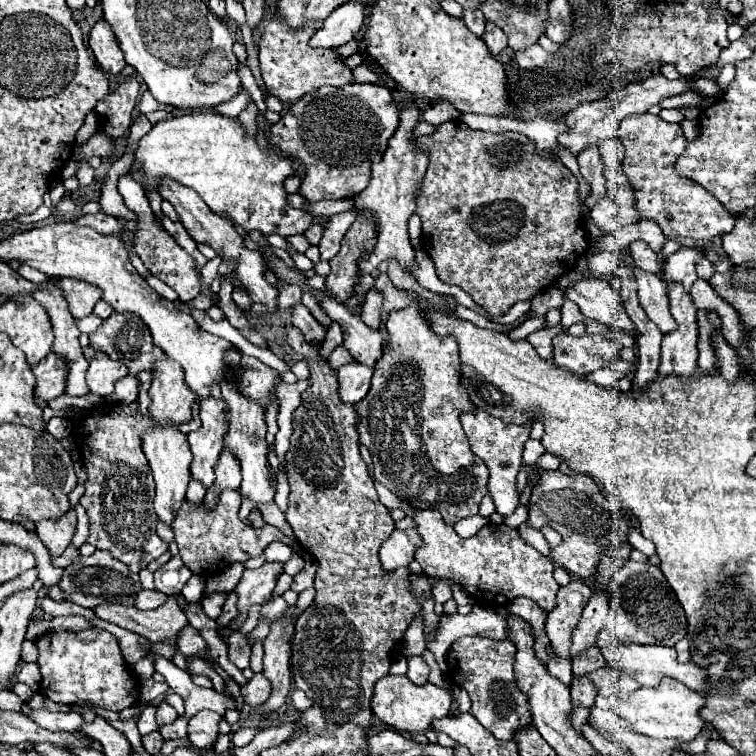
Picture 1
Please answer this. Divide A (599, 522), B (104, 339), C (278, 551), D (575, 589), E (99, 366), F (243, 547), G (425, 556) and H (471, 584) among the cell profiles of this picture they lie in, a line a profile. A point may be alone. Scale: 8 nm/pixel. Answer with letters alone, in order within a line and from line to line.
A
B
C
D
E
F
G H

